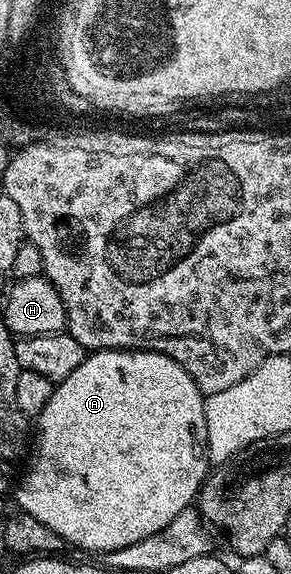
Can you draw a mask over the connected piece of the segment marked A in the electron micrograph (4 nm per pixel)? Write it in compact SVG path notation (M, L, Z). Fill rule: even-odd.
M93 351L85 354L82 365L70 373L62 382L55 384L52 389L50 401L46 401L46 409L34 423L34 443L36 448L32 451L32 464L28 472L20 479L20 488L16 491L16 507L21 511L30 513L42 525L54 529L58 537L62 537L65 544L81 547L84 551L97 551L103 553L114 549L126 549L126 545L134 545L134 541L142 541L145 537L166 529L178 513L189 510L188 503L197 498L200 488L204 486L205 479L210 474L208 462L208 438L206 437L206 409L204 408L205 394L198 389L194 377L186 373L178 361L166 357L162 353L153 351Z

